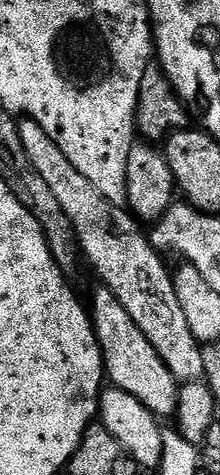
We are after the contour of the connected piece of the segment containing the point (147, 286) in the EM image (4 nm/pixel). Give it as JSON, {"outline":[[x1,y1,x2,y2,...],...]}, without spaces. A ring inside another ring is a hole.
{"outline":[[20,118,17,123,18,134,29,161,34,170,40,172,41,179,49,183,57,203,61,203,61,211,69,215,69,223,75,228,75,239,79,243,82,256,95,268,102,284,133,315,133,323,145,331,145,339,157,347,157,355,169,367,175,380,202,381,203,351,201,342,189,331,189,322,185,319,185,311,181,311,181,303,177,303,175,282,172,270,167,270,164,258,158,249,151,245,150,236,142,233,140,222,126,208,115,205,89,179,66,159,65,153,57,147,44,128,31,118]]}

